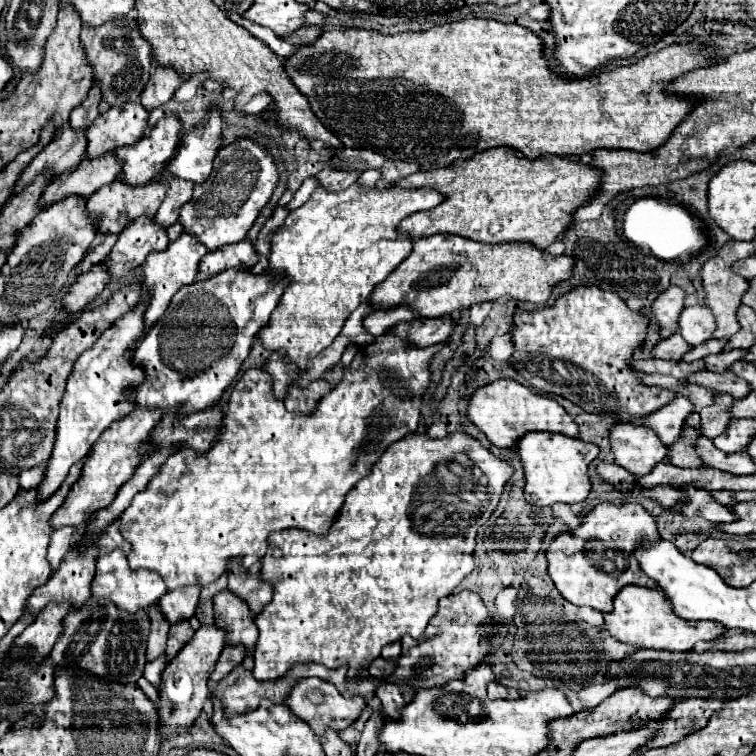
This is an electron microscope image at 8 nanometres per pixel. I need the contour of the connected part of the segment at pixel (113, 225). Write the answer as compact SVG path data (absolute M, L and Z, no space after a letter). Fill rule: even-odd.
M114 180L114 182L102 186L98 192L94 192L94 196L88 198L86 206L88 206L88 212L102 214L102 218L98 222L98 232L120 234L138 216L150 216L152 218L164 200L164 194L166 194L166 186L162 182L146 182L142 186L130 186L122 180Z

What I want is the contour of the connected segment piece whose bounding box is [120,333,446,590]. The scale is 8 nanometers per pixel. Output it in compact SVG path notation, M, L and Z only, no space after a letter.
M390 333L375 337L371 344L354 356L352 364L348 368L344 368L342 382L330 394L322 396L318 406L308 416L302 414L302 412L286 410L284 402L280 398L276 398L274 392L272 392L272 376L268 372L264 372L264 370L244 372L244 376L232 388L232 396L230 396L230 402L228 402L228 410L226 410L220 440L204 454L196 454L194 450L186 448L186 450L180 450L178 454L170 456L166 460L166 464L160 468L160 472L150 480L148 490L134 496L130 508L122 514L120 532L132 544L132 552L128 554L130 566L132 568L156 570L162 576L162 580L166 582L168 590L174 590L178 586L188 586L188 584L206 586L206 584L214 582L218 576L222 576L226 572L226 564L230 562L230 558L244 558L250 552L250 564L262 560L262 556L266 554L266 548L268 548L268 536L266 534L270 534L270 532L278 532L278 530L286 530L286 528L300 528L300 530L308 530L308 532L314 532L314 534L326 534L330 530L330 526L334 524L336 516L340 514L340 508L344 504L346 494L354 488L356 482L360 482L368 474L372 464L378 462L384 448L388 448L392 442L400 440L402 436L406 436L408 432L414 432L418 428L420 402L422 402L422 396L424 396L426 388L430 386L430 362L444 346L446 344L442 342L442 344L434 344L434 346L428 346L428 348L416 348L406 338L398 338Z

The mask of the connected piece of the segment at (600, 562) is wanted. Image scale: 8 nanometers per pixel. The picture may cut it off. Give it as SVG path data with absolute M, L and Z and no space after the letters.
M602 502L584 518L584 524L580 524L574 534L566 532L552 540L550 550L546 552L550 578L568 602L576 606L590 606L600 612L612 612L612 600L624 586L658 586L640 570L640 564L634 558L634 550L644 540L658 542L660 534L656 520L642 504Z

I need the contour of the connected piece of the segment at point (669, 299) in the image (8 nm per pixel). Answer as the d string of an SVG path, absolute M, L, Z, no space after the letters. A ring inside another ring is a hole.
M670 286L666 292L662 292L652 310L660 322L660 336L668 338L674 332L678 332L678 318L684 310L684 290L678 286Z

